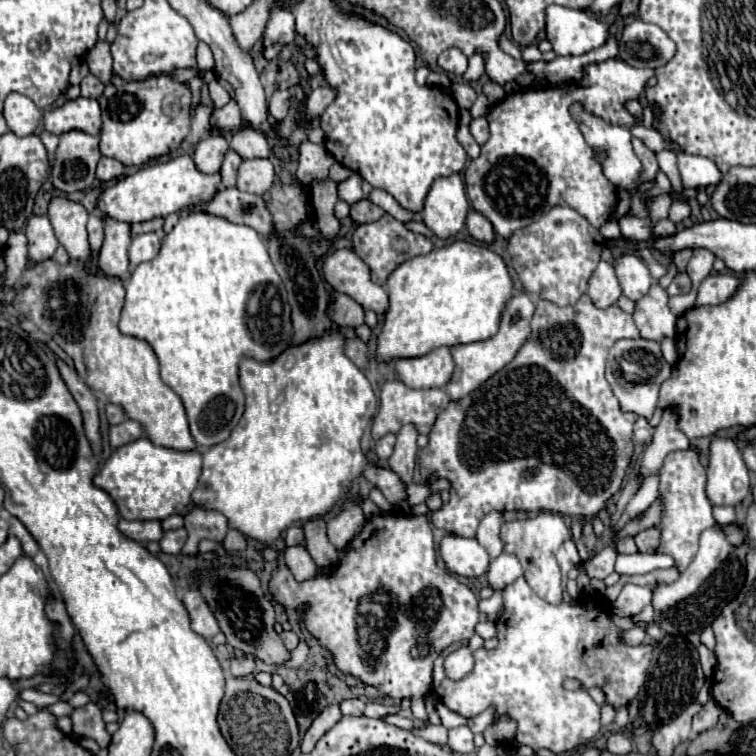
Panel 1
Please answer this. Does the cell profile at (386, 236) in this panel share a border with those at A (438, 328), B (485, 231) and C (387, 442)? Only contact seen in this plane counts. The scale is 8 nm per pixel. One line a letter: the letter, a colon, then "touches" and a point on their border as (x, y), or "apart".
A: touches (405, 261)
B: apart
C: apart

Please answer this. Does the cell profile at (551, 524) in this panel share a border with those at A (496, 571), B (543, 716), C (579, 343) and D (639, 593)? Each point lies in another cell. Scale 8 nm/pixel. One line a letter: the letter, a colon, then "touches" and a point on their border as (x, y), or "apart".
A: touches (517, 559)
B: touches (560, 579)
C: touches (548, 511)
D: apart

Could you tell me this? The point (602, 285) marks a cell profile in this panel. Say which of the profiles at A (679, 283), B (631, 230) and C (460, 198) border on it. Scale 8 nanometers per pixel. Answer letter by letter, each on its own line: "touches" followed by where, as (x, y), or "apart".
A: apart
B: apart
C: apart

